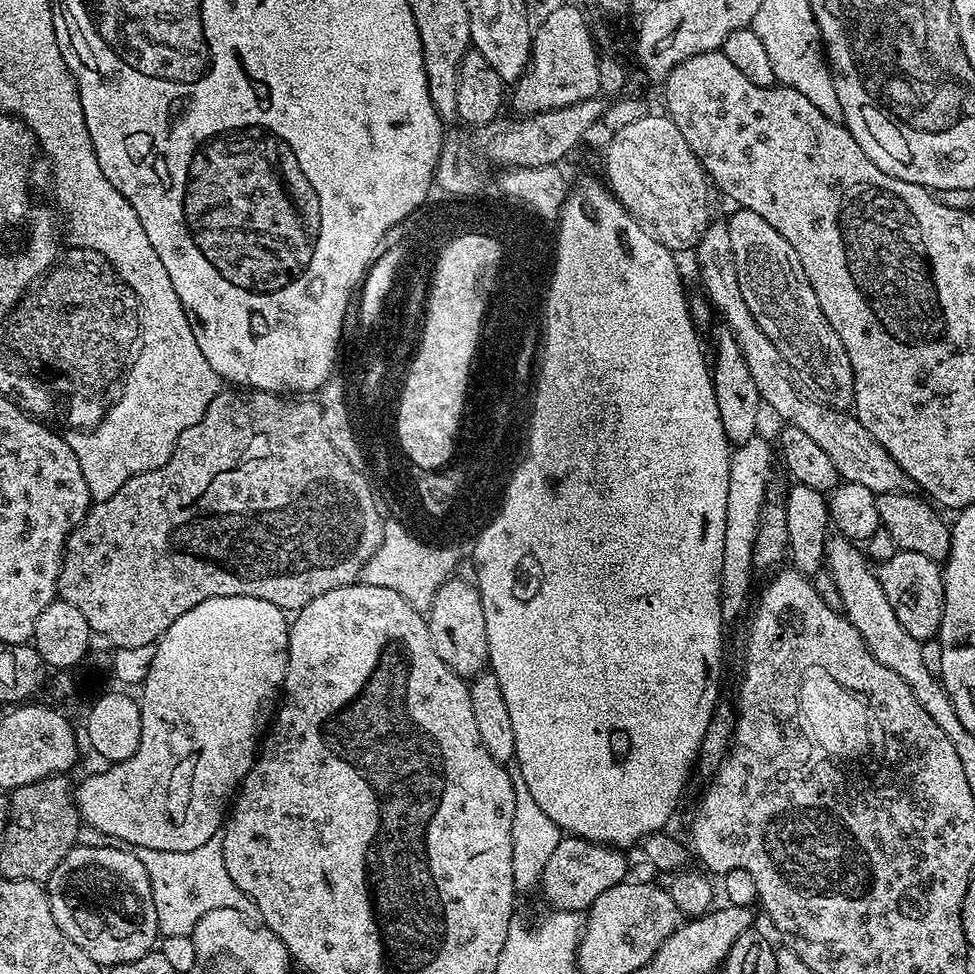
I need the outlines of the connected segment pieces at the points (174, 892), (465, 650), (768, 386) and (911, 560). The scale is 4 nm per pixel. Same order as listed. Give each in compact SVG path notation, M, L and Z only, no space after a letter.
M212 836L198 850L150 850L138 852L142 866L150 878L154 910L158 918L161 937L180 935L191 937L194 926L204 914L212 910L241 907L242 893L234 886L234 878L226 874L224 837Z
M451 578L434 594L434 602L426 613L430 638L438 650L438 658L454 674L475 678L489 667L486 614L482 610L480 590L471 579Z
M760 328L756 336L748 336L748 332L744 332L744 336L740 336L738 346L746 358L746 366L750 366L750 374L754 378L754 386L758 386L761 401L767 407L769 404L784 419L785 425L802 430L802 434L814 438L814 442L818 442L822 450L831 452L832 459L849 481L866 486L877 494L907 493L913 487L912 479L900 469L894 458L890 458L888 451L863 428L855 415L844 410L829 408L828 405L812 398L803 400L800 397L801 389L794 383L789 366L784 361L784 355L778 350L778 346L774 346L770 338L766 338L766 334L762 334Z
M896 551L875 569L882 590L898 614L898 622L902 622L902 630L910 634L910 638L928 641L939 633L944 609L944 574L941 565L935 560L926 558L926 554L917 552Z

